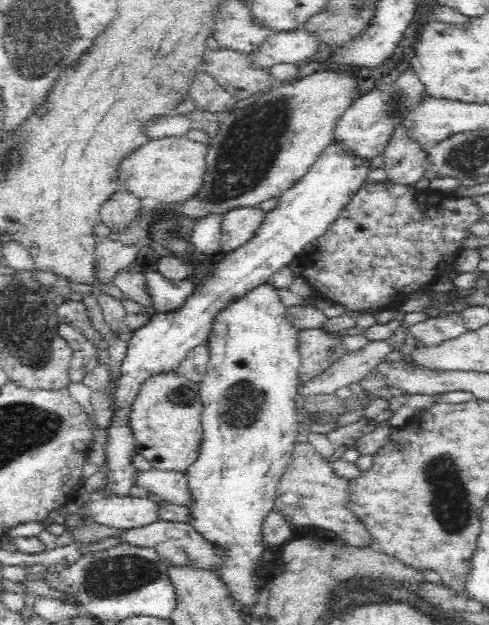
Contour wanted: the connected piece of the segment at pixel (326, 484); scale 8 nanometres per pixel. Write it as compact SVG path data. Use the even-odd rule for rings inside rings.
M298 437L295 440L291 460L276 488L276 497L272 511L277 512L292 529L300 526L314 526L321 530L329 530L340 536L345 544L351 547L370 547L371 536L363 524L352 516L343 506L347 496L348 479L339 477L333 470L332 463L319 455L308 440Z

